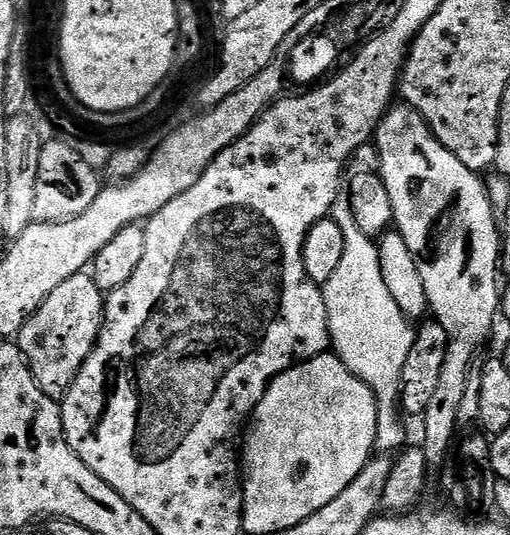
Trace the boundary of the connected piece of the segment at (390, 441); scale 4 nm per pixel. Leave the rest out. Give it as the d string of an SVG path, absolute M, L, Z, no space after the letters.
M346 202L336 204L333 218L343 231L345 250L341 266L337 266L333 278L322 285L327 303L327 325L331 331L330 347L347 369L375 393L379 407L375 447L380 453L395 454L404 447L403 439L407 436L399 403L399 383L405 370L405 358L409 358L409 346L413 346L415 341L415 328L412 321L401 314L401 306L397 306L397 302L393 302L393 297L389 295L385 278L381 278L376 241L357 230L351 205Z

